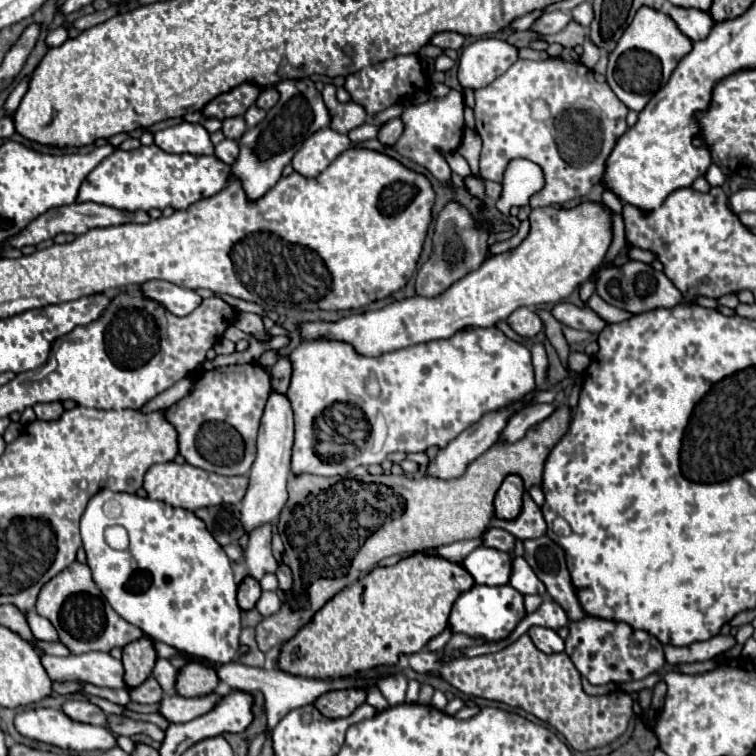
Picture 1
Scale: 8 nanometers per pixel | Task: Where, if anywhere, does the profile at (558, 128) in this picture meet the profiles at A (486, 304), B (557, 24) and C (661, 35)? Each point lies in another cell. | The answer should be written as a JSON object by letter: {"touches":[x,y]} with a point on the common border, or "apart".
{"A":{"touches":[545,206]},"B":"apart","C":{"touches":[617,96]}}

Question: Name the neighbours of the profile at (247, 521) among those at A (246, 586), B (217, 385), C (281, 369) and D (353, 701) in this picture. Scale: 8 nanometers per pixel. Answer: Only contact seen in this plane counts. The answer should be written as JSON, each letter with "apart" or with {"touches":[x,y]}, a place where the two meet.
{"A":"apart","B":{"touches":[257,433]},"C":{"touches":[277,392]},"D":"apart"}

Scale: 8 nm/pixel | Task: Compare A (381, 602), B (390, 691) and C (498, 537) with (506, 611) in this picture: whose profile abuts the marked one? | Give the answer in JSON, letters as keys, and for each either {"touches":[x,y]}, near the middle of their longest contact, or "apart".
{"A":{"touches":[454,602]},"B":"apart","C":"apart"}

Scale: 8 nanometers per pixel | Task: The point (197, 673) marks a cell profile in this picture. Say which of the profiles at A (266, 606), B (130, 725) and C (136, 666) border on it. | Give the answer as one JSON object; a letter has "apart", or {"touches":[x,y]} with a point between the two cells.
{"A":"apart","B":"apart","C":"apart"}

